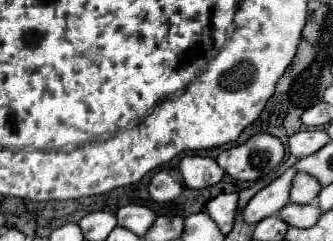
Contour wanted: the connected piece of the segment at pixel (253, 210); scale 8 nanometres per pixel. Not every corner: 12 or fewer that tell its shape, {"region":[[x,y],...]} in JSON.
{"region":[[296,170],[262,188],[242,210],[246,224],[278,214],[290,200]]}

